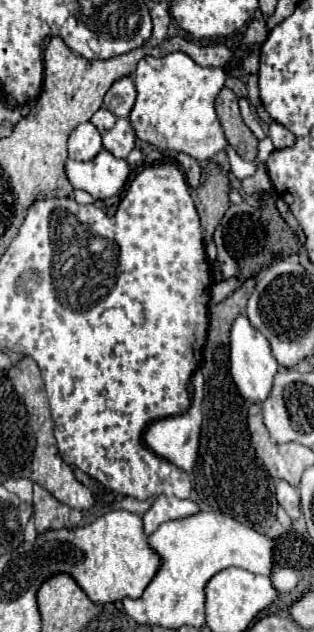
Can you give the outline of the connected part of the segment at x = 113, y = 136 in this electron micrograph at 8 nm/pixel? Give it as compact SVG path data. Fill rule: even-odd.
M116 119L116 125L102 135L104 149L116 157L126 157L136 145L136 133L128 119Z

